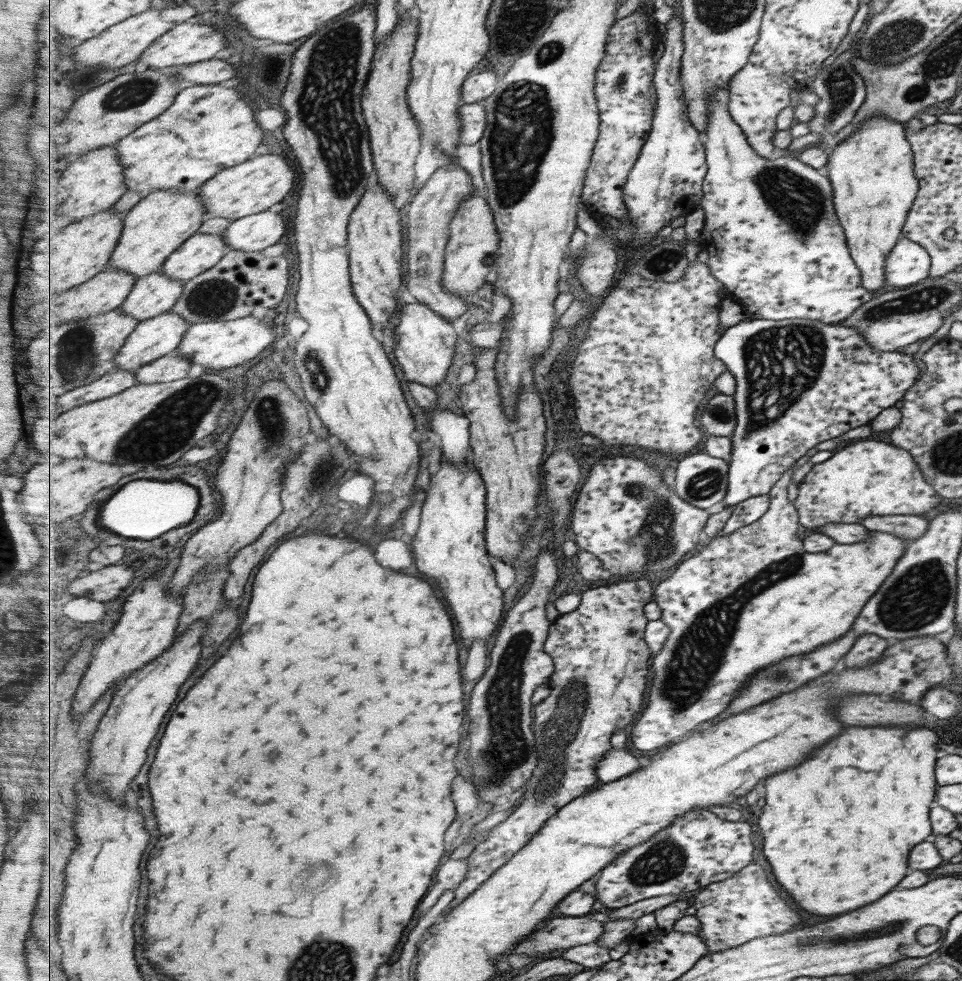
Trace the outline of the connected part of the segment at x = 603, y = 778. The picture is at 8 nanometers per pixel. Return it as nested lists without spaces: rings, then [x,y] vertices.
[[[611,748],[611,752],[605,756],[605,760],[599,761],[599,780],[603,783],[610,783],[627,777],[641,767],[645,767],[644,762],[647,764],[648,761],[635,758],[626,749]]]

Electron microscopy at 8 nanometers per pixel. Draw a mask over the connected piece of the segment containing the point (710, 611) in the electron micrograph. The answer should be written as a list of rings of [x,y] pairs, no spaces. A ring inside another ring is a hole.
[[[794,466],[781,477],[781,480],[775,484],[771,489],[769,496],[771,496],[771,506],[767,511],[766,516],[763,516],[761,520],[754,522],[753,524],[743,526],[742,529],[737,529],[733,533],[729,533],[726,536],[718,536],[713,539],[709,539],[709,542],[699,548],[691,558],[685,559],[677,568],[673,571],[670,577],[667,577],[664,581],[661,581],[654,591],[654,601],[662,608],[662,619],[671,626],[671,636],[665,644],[665,647],[655,655],[654,668],[652,670],[652,686],[648,691],[647,709],[643,710],[644,714],[641,714],[639,721],[635,723],[635,726],[631,729],[631,741],[633,745],[639,750],[663,750],[665,746],[671,746],[672,744],[679,743],[683,739],[687,738],[692,731],[698,729],[701,723],[707,723],[713,721],[713,718],[717,718],[719,715],[723,715],[728,710],[729,706],[744,692],[743,688],[747,686],[747,682],[761,670],[773,666],[773,664],[779,664],[791,656],[803,656],[803,654],[809,654],[813,652],[815,648],[823,646],[823,644],[829,644],[837,638],[841,638],[845,632],[849,632],[851,628],[851,622],[859,616],[863,604],[867,602],[867,598],[871,594],[875,593],[878,586],[881,585],[883,580],[889,576],[895,561],[899,560],[899,557],[905,551],[908,544],[907,540],[901,540],[901,538],[895,538],[895,534],[887,534],[887,532],[875,532],[870,531],[873,536],[867,536],[867,542],[859,542],[859,544],[839,544],[835,543],[829,550],[821,552],[821,554],[807,554],[805,550],[804,542],[797,535],[799,530],[800,516],[796,504],[789,500],[789,494],[787,494],[787,488],[791,484],[791,476],[795,472]]]

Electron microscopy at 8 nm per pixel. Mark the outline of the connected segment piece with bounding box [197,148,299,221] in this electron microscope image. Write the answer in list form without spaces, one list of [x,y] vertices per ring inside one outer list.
[[[263,149],[263,156],[253,156],[237,166],[219,171],[210,181],[203,184],[199,195],[204,198],[210,217],[224,217],[231,220],[266,212],[291,194],[299,174],[293,164],[275,152]]]

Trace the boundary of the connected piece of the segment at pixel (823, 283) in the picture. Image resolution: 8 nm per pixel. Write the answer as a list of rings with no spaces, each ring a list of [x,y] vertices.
[[[711,97],[711,116],[707,132],[704,133],[704,143],[706,145],[706,157],[708,158],[708,175],[704,182],[704,198],[702,207],[706,213],[706,226],[699,239],[699,246],[702,250],[708,252],[708,266],[711,273],[723,282],[725,286],[725,296],[740,304],[746,318],[749,319],[767,319],[775,321],[787,321],[798,318],[821,321],[824,323],[834,323],[845,320],[854,313],[863,303],[871,300],[871,292],[862,286],[861,272],[851,261],[847,244],[845,244],[844,233],[842,232],[837,216],[833,214],[831,206],[831,188],[829,188],[828,178],[818,174],[815,168],[807,166],[797,158],[796,153],[779,153],[771,159],[765,158],[751,146],[747,135],[743,133],[743,127],[731,116],[729,106],[723,102]]]

